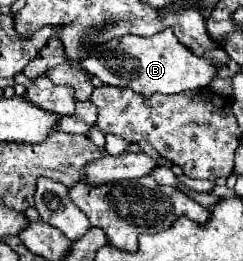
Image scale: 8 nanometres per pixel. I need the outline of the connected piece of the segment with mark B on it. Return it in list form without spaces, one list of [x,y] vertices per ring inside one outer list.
[[[166,28],[154,36],[136,36],[136,34],[126,34],[122,38],[116,38],[116,40],[108,40],[96,48],[92,48],[88,52],[88,56],[84,56],[80,60],[82,68],[92,72],[94,76],[98,76],[104,84],[110,84],[110,86],[128,86],[130,90],[140,90],[140,94],[144,96],[150,96],[154,92],[160,92],[160,94],[178,94],[182,90],[196,90],[196,88],[204,88],[212,82],[214,74],[216,74],[216,68],[212,66],[212,62],[208,62],[206,58],[200,58],[196,56],[190,48],[186,48],[182,42],[176,40],[172,28]]]

